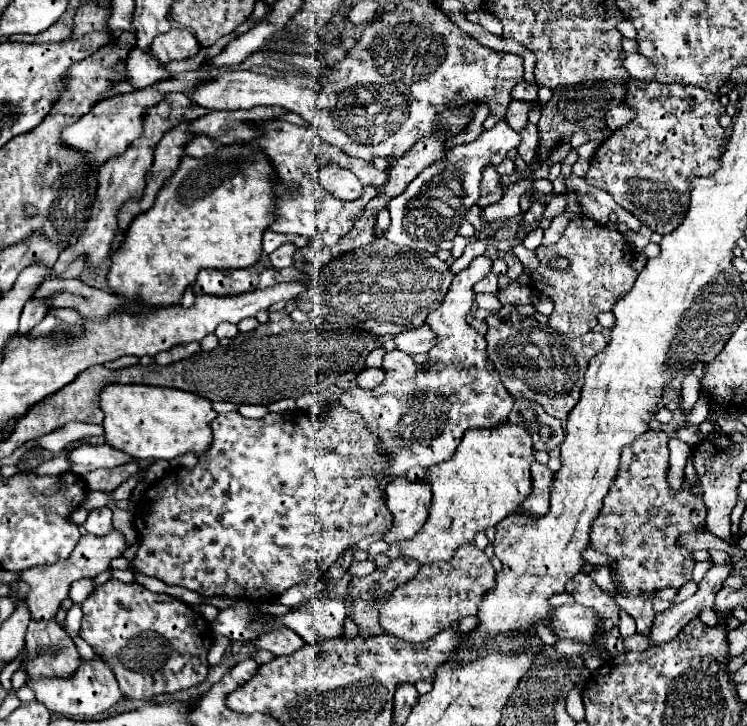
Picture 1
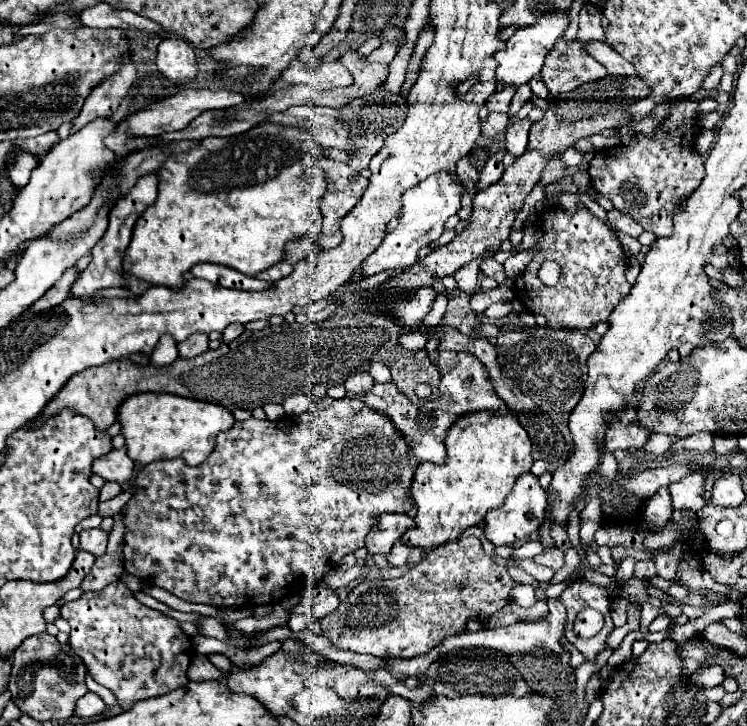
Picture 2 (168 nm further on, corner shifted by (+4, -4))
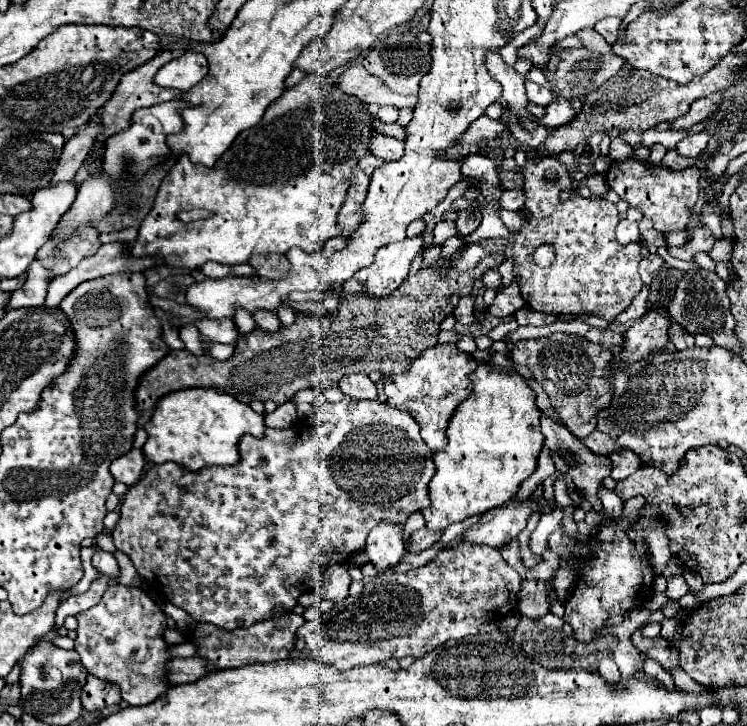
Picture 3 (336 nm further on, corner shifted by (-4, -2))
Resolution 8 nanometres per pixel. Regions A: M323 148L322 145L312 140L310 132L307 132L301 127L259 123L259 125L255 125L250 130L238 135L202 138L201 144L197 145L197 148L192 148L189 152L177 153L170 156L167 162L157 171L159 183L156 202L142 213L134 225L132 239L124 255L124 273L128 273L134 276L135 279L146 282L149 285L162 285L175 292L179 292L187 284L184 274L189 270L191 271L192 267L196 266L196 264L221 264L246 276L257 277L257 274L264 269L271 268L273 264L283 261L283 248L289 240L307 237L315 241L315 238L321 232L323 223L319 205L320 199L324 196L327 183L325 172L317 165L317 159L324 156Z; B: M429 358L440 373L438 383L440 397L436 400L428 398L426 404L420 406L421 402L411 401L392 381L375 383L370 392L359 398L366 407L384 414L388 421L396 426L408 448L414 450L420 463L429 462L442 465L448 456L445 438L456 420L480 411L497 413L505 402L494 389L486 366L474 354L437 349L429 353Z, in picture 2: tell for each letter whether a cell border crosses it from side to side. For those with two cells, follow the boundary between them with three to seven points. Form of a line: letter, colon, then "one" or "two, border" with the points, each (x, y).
A: one
B: one

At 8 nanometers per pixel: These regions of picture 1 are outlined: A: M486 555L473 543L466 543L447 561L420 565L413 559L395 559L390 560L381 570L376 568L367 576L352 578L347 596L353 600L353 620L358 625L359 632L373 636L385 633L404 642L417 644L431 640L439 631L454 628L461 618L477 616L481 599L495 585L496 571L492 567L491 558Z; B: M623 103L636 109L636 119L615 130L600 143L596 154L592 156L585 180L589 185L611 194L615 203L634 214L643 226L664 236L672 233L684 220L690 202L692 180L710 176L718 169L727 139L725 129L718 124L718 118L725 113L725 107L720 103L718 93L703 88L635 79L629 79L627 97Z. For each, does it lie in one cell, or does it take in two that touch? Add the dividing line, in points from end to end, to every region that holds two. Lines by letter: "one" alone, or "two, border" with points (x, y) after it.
A: two, border (421, 565), (411, 579), (395, 587), (374, 608), (378, 616), (378, 623), (383, 632)
B: one

